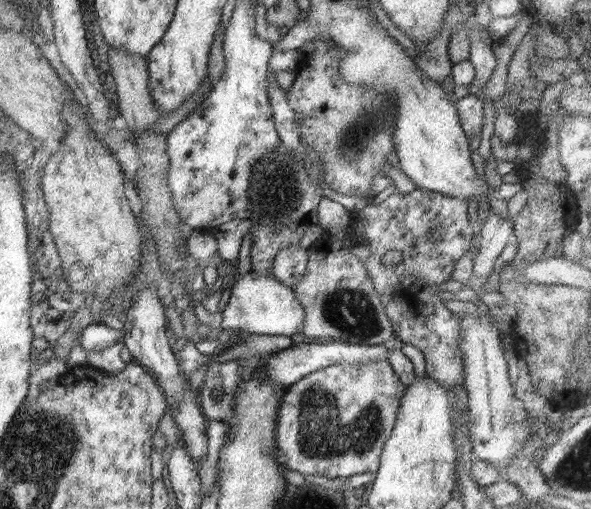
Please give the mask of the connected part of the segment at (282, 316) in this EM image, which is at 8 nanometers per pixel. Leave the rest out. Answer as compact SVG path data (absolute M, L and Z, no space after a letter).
M252 271L226 282L231 290L229 301L223 308L221 328L241 333L269 336L298 336L304 325L304 308L294 290L281 284L272 274L257 276Z

